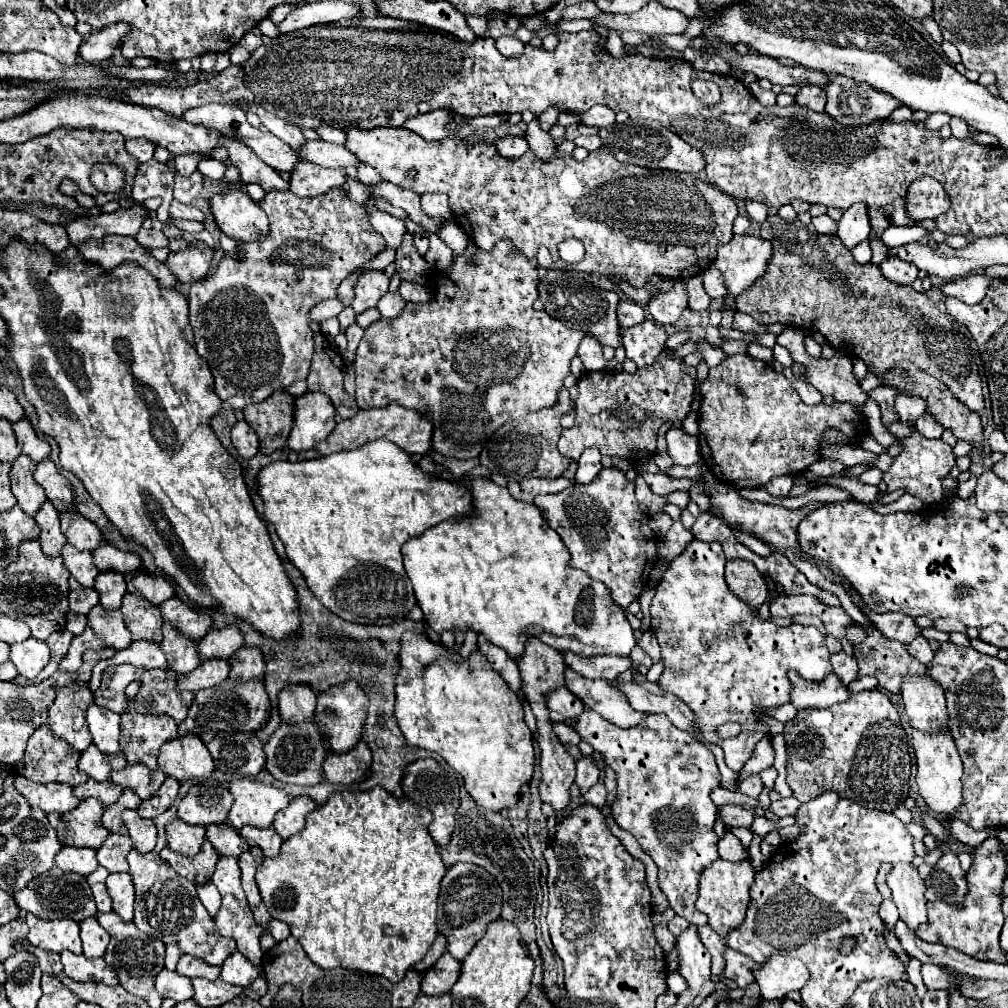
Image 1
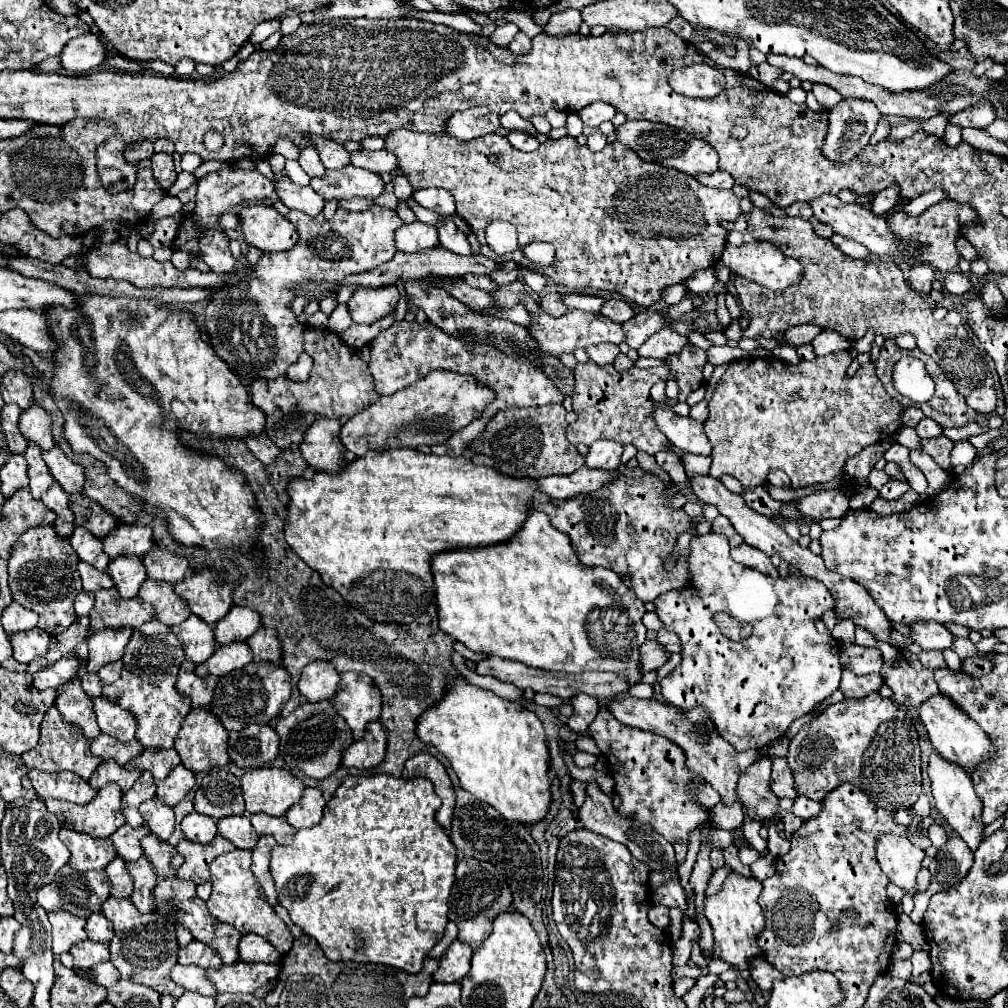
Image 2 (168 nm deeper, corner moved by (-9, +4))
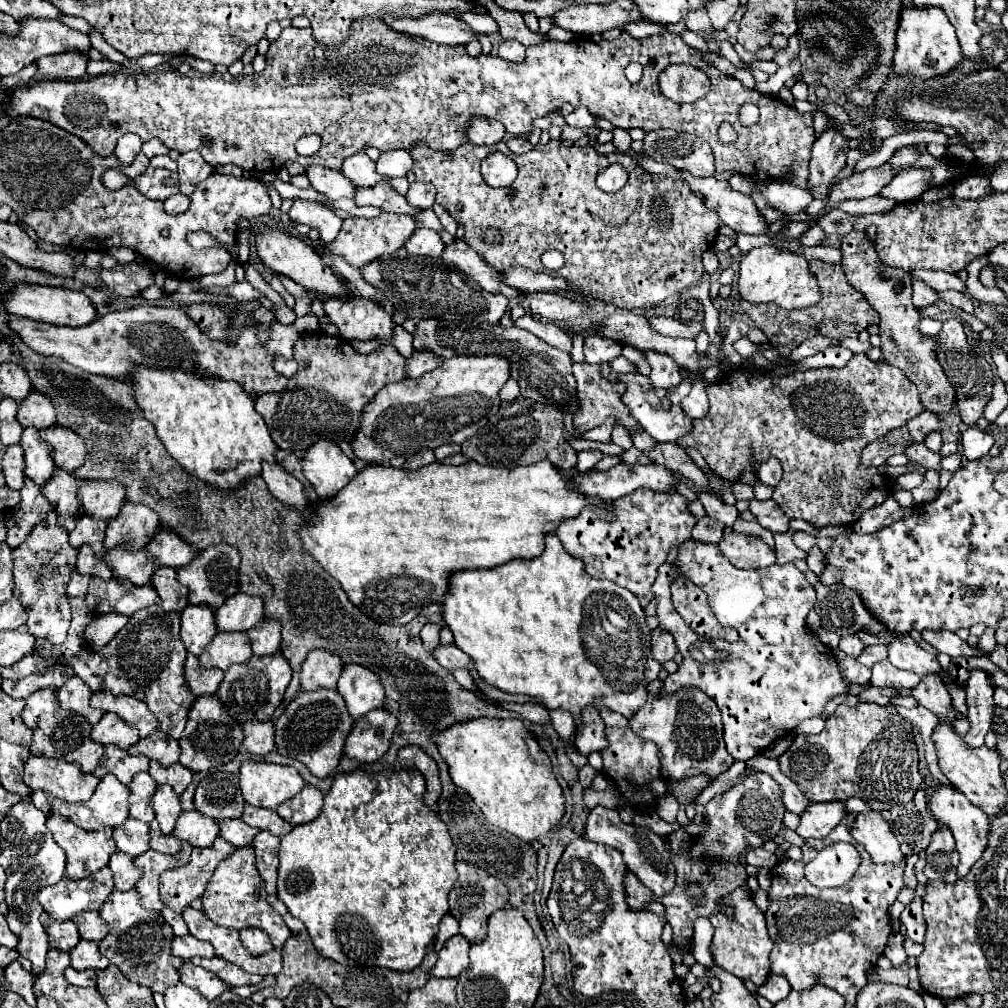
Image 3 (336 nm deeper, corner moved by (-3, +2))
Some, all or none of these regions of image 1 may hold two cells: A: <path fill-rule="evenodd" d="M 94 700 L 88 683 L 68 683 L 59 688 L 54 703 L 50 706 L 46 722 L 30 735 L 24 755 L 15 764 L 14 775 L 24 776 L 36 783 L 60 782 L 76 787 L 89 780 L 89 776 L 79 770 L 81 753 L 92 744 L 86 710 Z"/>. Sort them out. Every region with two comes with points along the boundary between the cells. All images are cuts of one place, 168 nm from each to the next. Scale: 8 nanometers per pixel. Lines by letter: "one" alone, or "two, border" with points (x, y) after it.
A: two, border (44, 723), (62, 738), (80, 753)

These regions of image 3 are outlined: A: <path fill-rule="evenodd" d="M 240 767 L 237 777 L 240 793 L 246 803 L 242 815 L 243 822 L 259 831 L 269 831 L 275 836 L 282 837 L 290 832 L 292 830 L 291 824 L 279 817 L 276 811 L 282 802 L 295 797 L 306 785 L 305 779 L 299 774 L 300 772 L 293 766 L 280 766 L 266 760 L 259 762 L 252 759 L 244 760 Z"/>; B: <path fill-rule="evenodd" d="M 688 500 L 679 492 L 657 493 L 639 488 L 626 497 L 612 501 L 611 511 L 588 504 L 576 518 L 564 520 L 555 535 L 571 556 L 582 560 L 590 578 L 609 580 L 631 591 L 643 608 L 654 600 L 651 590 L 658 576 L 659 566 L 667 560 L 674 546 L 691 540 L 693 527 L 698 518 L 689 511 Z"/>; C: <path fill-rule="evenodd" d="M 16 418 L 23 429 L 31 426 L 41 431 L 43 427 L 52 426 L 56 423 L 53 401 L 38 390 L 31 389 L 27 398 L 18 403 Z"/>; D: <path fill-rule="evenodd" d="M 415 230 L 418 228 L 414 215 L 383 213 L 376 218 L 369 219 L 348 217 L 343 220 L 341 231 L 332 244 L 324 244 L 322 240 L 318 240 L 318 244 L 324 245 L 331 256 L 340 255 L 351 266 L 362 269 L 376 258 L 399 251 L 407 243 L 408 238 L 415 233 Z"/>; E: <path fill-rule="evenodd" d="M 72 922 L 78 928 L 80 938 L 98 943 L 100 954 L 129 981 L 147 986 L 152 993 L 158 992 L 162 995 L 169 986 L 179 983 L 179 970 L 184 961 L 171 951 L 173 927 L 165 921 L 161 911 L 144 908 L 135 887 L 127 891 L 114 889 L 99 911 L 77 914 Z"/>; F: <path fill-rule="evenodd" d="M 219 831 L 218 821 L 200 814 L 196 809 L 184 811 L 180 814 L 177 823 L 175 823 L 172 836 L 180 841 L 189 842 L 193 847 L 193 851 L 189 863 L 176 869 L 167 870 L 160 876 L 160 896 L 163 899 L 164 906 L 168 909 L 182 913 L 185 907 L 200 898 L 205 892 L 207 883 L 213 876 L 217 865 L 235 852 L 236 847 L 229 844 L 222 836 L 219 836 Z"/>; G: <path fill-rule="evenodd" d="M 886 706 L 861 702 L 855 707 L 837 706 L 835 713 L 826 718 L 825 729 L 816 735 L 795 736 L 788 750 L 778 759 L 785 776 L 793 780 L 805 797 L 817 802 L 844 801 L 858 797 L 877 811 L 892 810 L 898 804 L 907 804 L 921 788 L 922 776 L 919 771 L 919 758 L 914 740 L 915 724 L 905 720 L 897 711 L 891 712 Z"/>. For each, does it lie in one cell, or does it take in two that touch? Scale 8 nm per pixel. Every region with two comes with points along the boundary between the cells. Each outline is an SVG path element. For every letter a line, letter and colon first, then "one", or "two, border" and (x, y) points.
A: two, border (246, 805), (260, 806), (275, 811)
B: one
C: one
D: one
E: two, border (98, 911), (98, 914), (108, 927), (108, 932), (97, 942)
F: two, border (218, 835), (206, 847), (193, 847)
G: one

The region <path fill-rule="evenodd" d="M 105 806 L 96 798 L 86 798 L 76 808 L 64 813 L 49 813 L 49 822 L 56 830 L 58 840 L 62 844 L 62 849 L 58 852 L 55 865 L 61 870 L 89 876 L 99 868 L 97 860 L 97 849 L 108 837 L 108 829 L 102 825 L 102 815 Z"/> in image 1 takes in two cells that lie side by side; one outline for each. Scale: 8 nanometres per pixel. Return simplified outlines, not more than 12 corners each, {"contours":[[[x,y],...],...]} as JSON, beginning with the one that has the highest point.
{"contours":[[[86,798],[49,822],[64,846],[100,848],[105,806]],[[63,845],[55,865],[89,876],[99,868],[97,849]]]}

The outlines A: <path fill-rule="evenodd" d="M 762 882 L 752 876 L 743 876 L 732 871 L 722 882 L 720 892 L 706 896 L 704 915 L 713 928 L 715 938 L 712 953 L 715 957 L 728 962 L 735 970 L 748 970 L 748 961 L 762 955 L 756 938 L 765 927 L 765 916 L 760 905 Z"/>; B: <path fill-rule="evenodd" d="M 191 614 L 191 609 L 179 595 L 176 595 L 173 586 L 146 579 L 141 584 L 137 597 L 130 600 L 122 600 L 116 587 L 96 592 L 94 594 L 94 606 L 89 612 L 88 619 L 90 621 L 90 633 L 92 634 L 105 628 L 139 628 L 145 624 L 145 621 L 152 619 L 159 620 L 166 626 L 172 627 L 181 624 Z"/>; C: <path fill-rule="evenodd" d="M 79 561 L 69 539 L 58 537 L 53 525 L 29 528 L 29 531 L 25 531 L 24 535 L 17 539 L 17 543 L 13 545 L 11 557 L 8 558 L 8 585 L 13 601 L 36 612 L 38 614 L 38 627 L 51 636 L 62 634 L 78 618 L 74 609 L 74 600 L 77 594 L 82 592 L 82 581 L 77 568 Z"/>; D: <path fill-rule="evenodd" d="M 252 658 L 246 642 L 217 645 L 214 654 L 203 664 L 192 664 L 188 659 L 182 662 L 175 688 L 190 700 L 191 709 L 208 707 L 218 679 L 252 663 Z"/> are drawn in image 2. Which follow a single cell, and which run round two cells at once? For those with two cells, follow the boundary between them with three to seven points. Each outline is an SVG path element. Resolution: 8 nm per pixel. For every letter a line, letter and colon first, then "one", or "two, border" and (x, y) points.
A: one
B: two, border (137, 597), (152, 607), (152, 618)
C: one
D: two, border (196, 665), (193, 669), (196, 675), (201, 677), (213, 675), (217, 679)

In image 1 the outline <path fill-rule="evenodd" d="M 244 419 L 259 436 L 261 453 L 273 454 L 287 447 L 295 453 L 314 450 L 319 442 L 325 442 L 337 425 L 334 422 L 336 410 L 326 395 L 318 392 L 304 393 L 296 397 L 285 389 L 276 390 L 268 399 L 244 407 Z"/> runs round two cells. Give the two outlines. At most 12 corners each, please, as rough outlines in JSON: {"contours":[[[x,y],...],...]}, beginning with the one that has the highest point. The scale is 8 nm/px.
{"contours":[[[285,389],[244,407],[261,453],[284,449],[297,397]],[[318,392],[300,395],[286,447],[314,450],[334,431],[336,410]]]}

